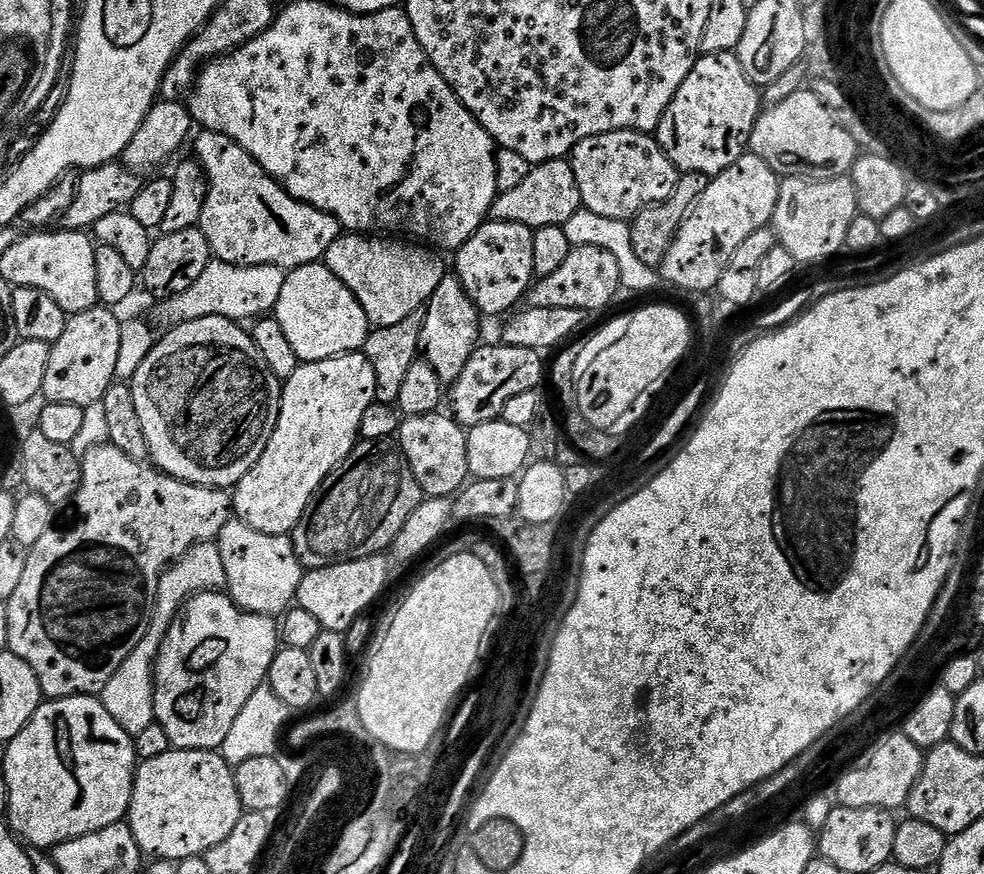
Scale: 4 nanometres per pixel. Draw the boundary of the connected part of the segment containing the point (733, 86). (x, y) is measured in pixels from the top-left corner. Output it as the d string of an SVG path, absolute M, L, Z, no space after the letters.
M735 51L701 55L694 70L686 77L686 82L678 90L664 120L658 129L658 139L664 151L672 158L681 173L701 172L704 178L721 176L749 147L752 131L762 111L761 89L748 79L747 72L740 65L740 57Z

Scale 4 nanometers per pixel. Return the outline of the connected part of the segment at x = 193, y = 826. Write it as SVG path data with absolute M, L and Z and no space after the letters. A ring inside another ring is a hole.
M196 750L183 754L183 762L179 776L170 782L164 794L157 798L138 800L131 803L126 815L126 825L134 838L135 849L141 854L148 854L150 858L172 858L176 850L182 852L185 857L197 857L205 855L214 847L217 847L226 836L226 814L224 805L228 800L236 796L237 789L233 767L229 766L218 750Z

